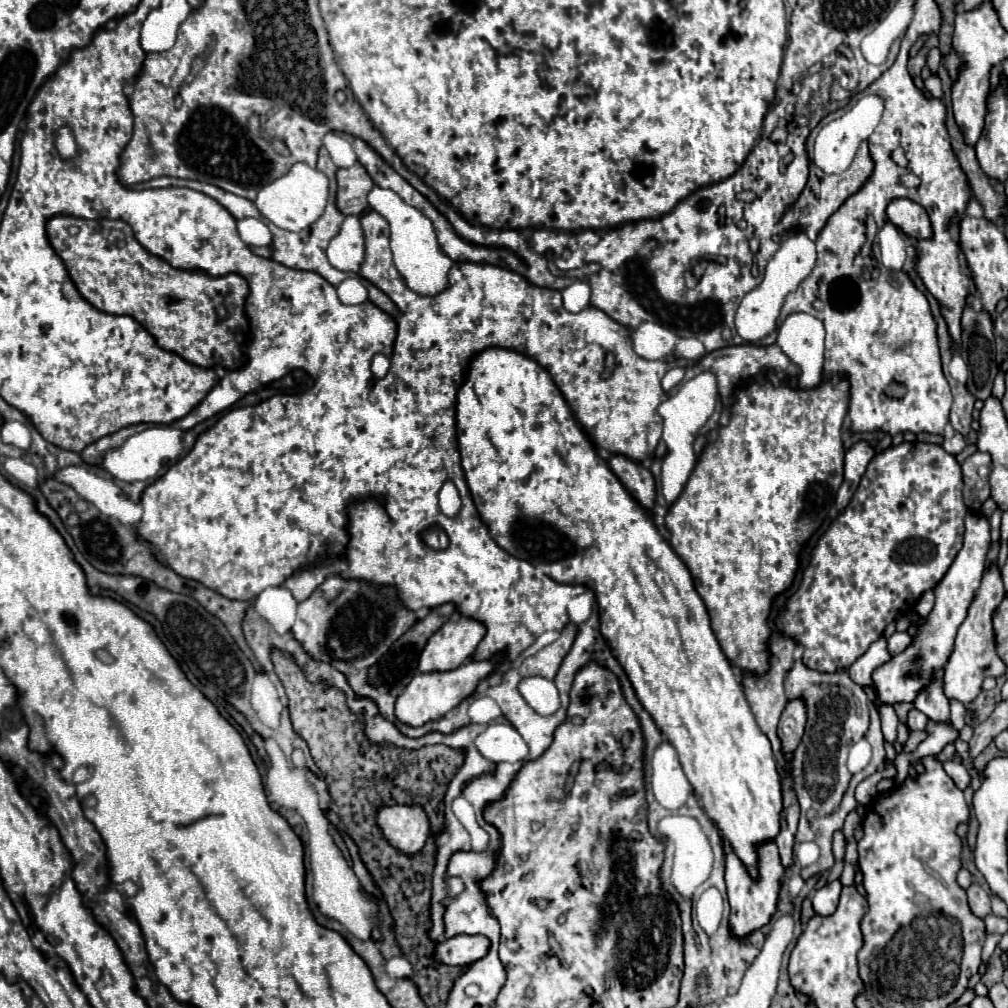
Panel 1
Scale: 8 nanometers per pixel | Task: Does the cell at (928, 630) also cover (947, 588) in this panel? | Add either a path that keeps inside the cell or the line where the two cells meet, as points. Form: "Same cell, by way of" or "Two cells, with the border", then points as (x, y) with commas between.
Same cell, by way of (941, 612)

